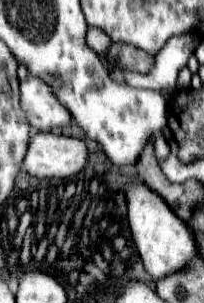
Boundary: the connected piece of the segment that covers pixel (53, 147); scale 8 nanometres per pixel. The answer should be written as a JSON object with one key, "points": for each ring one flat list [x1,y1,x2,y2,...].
{"points":[[38,131,36,135,30,137,30,147,24,159,24,167,30,175,38,175,40,179,48,177,72,177,78,171,82,171,88,163,88,147,86,141,80,137,64,137,64,135,54,135,54,133,46,133,46,131]]}

